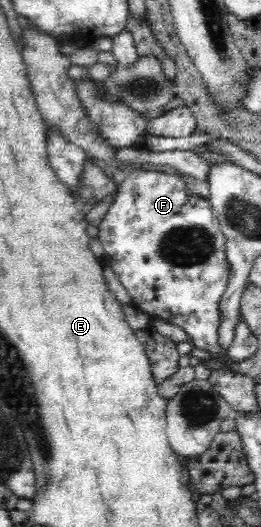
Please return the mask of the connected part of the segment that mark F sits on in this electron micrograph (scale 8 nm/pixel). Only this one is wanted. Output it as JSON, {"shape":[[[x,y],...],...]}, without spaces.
{"shape":[[[131,168],[118,185],[111,206],[98,226],[98,240],[105,249],[103,262],[111,267],[115,276],[132,298],[132,305],[151,319],[175,324],[189,335],[192,345],[207,350],[214,358],[227,362],[219,345],[218,329],[221,326],[221,298],[229,286],[231,270],[226,256],[225,235],[213,217],[207,199],[187,192],[183,177],[161,171]]]}

